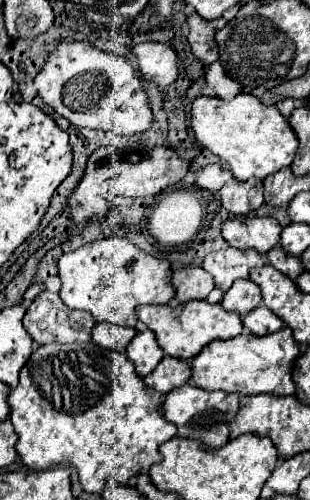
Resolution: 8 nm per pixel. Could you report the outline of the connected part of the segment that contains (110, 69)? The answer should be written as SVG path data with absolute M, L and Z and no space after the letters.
M60 43L60 47L36 75L34 85L44 103L58 115L70 119L70 123L76 127L104 129L118 135L140 135L152 123L148 97L134 67L124 57L92 49L86 43Z

